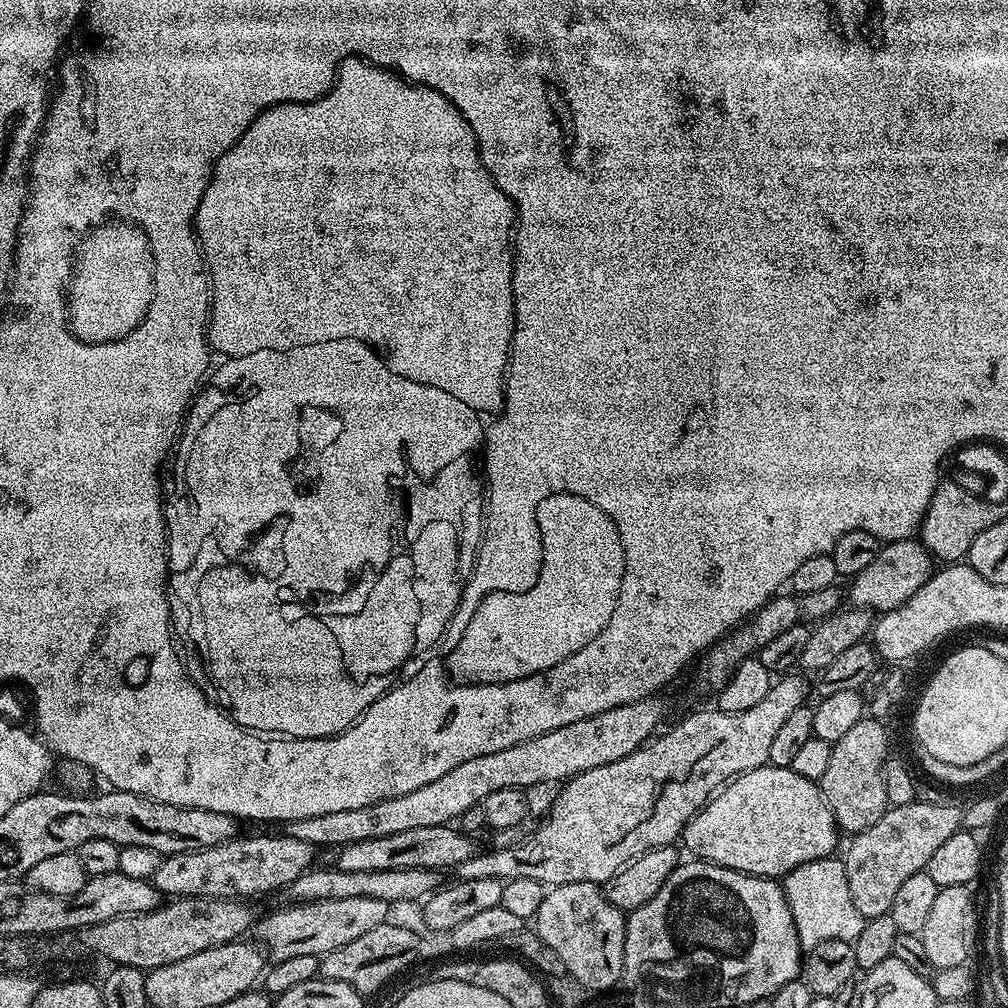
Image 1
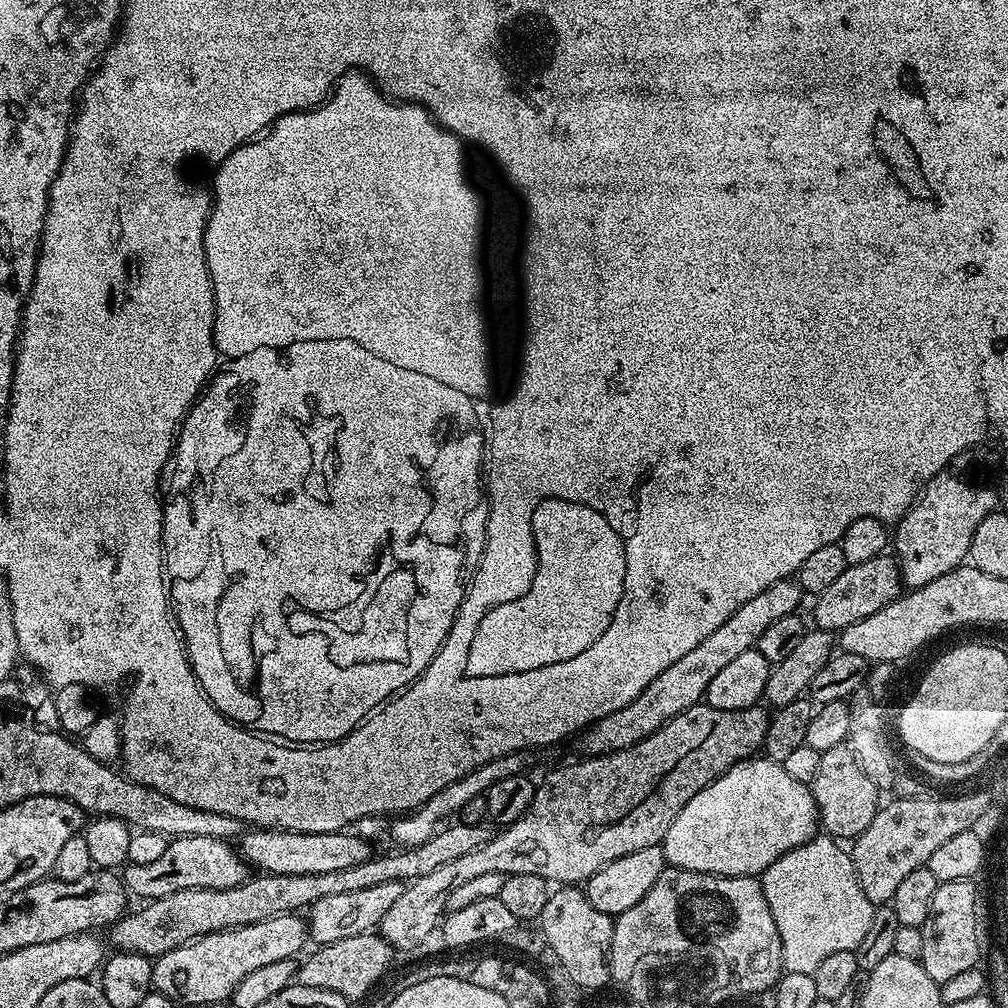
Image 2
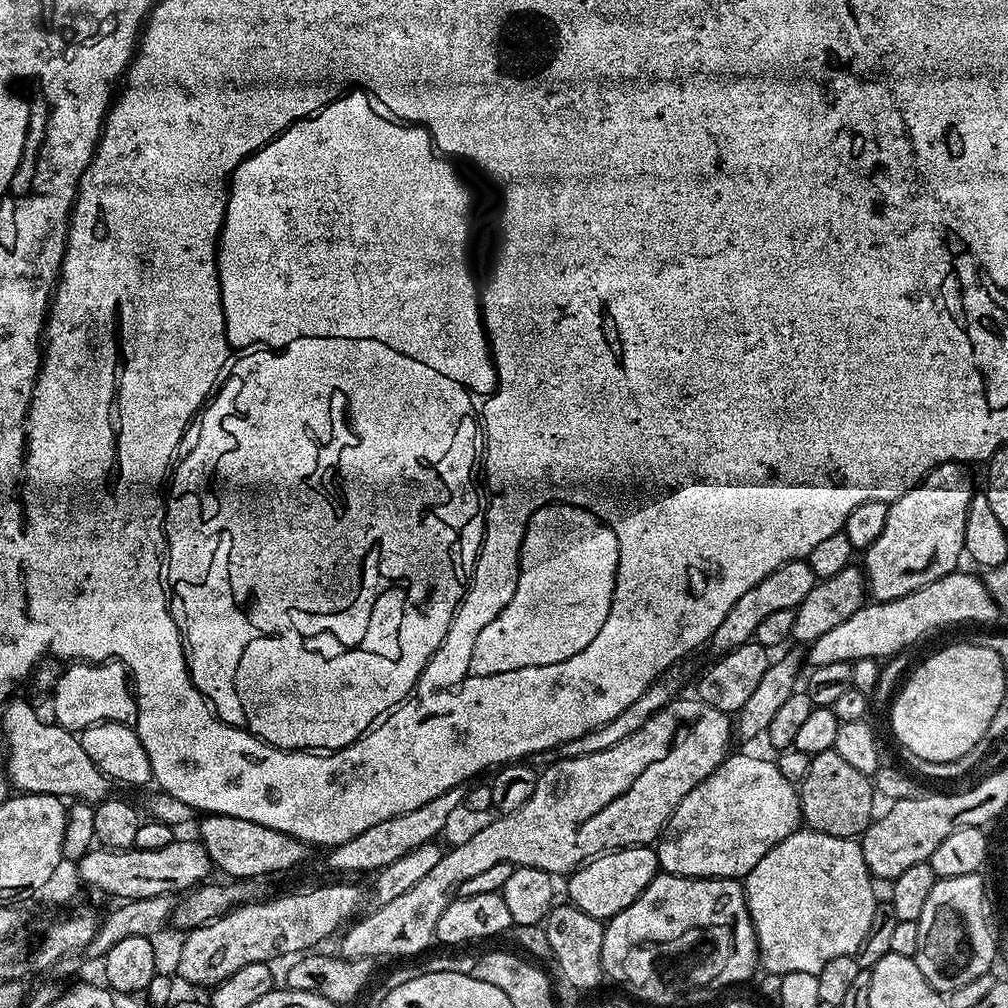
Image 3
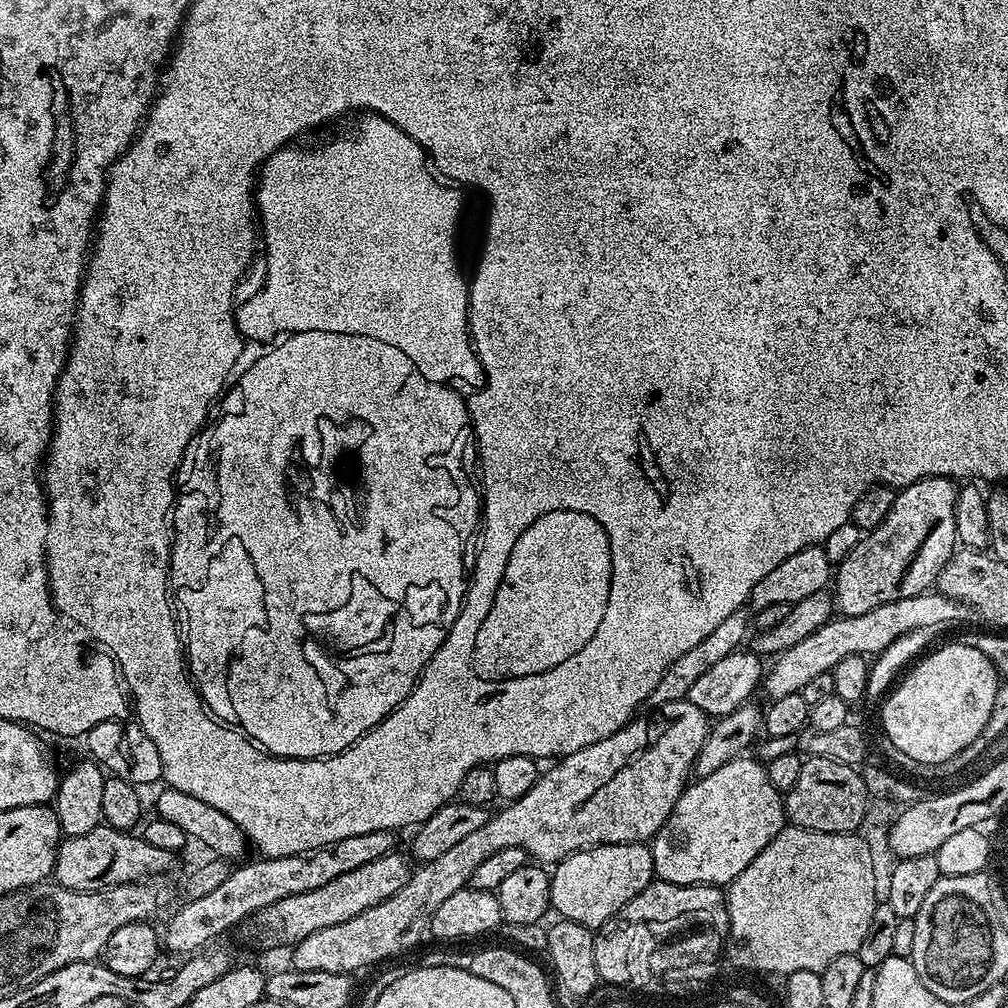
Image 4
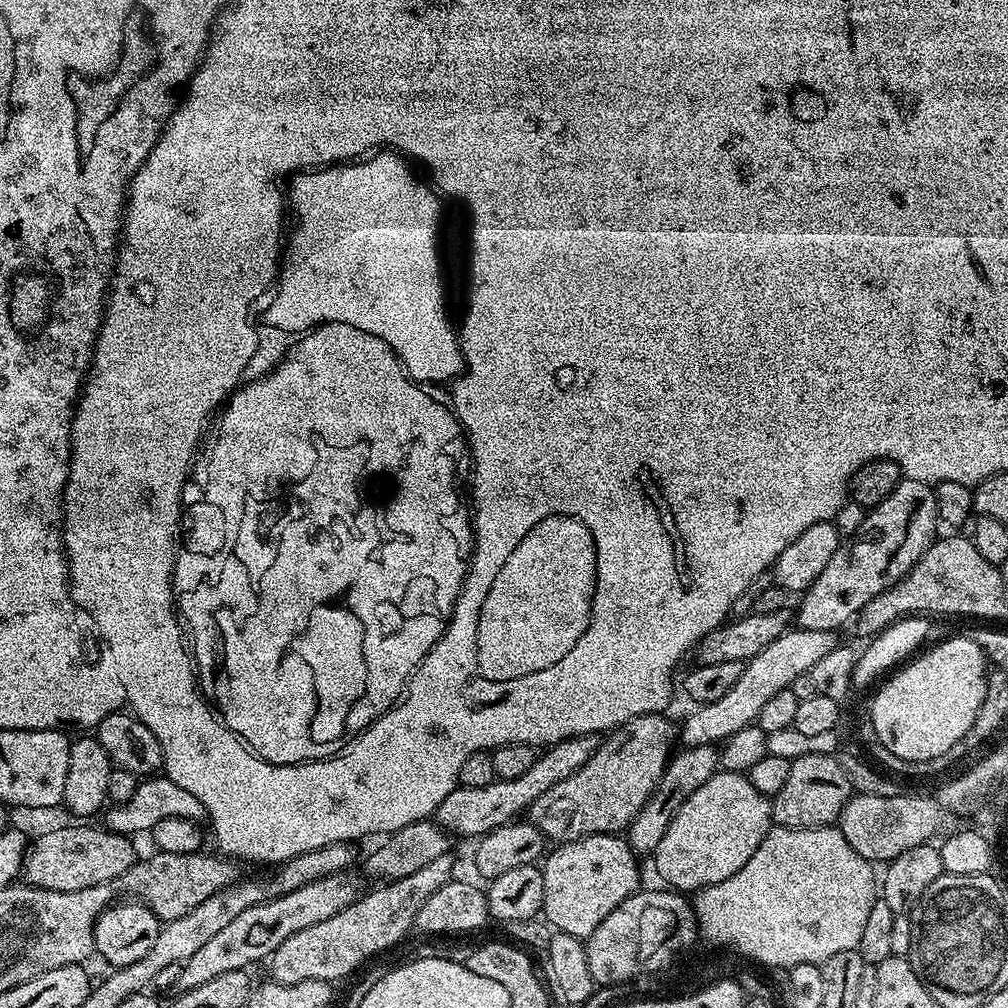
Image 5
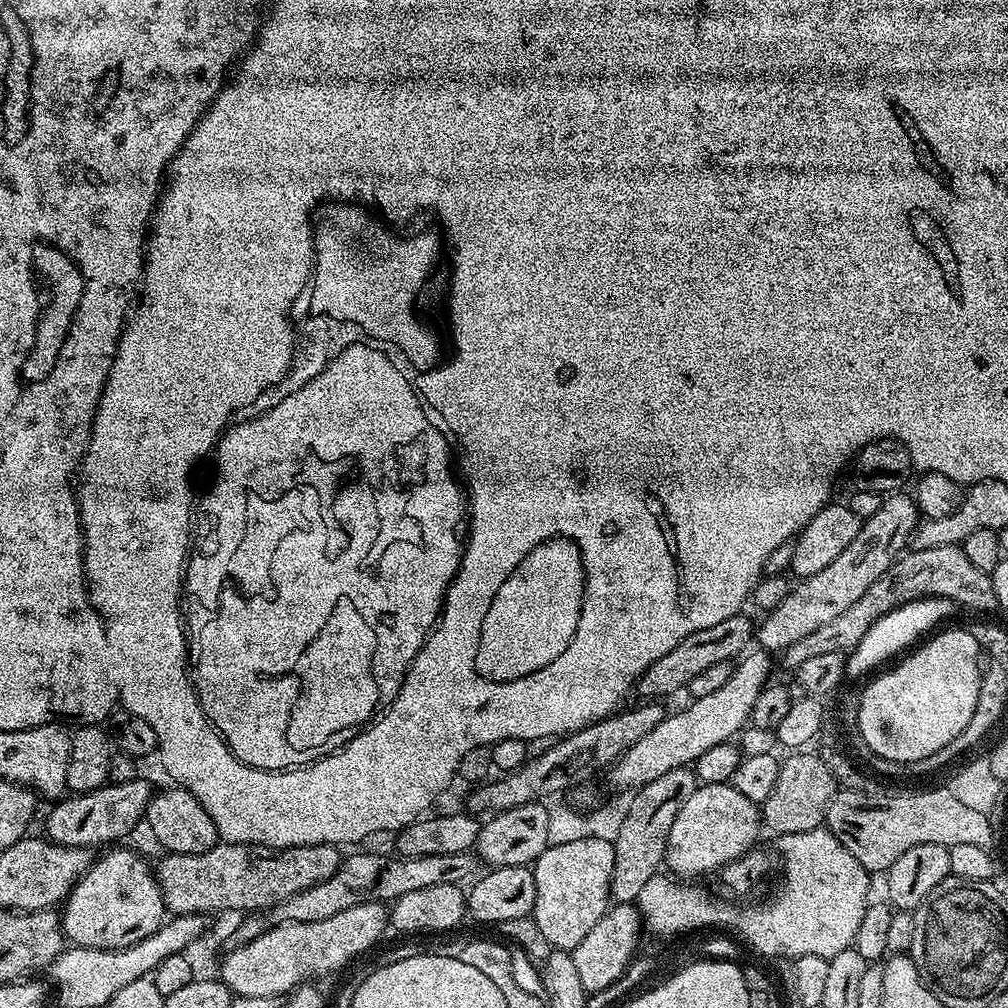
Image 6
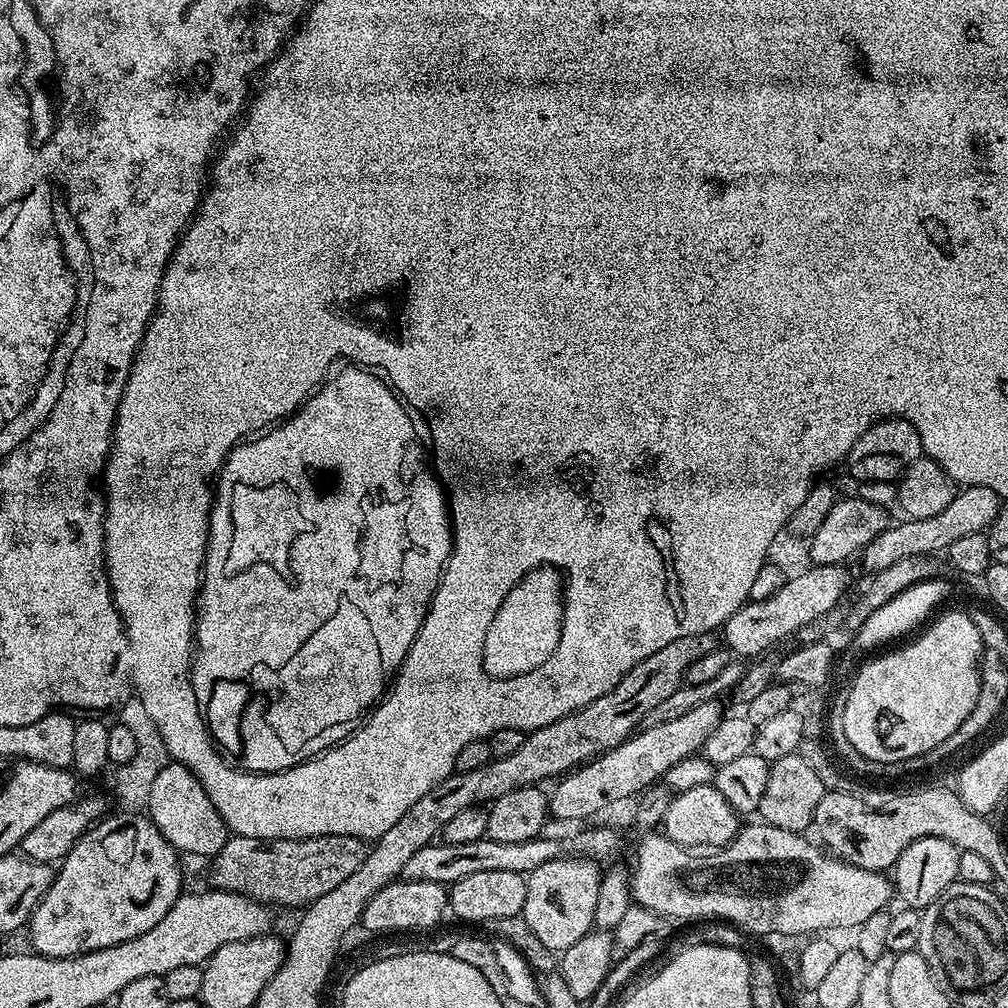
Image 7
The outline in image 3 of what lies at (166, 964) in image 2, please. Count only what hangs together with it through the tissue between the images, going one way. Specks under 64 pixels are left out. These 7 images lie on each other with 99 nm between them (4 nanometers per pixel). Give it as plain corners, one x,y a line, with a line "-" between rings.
324,884
309,892
292,892
289,896
262,900
239,905
224,916
189,931
184,936
180,961
176,964
181,978
208,990
242,970
242,966
250,966
250,962
266,964
276,962
279,956
292,958
315,949
327,936
335,937
357,915
360,888
356,884

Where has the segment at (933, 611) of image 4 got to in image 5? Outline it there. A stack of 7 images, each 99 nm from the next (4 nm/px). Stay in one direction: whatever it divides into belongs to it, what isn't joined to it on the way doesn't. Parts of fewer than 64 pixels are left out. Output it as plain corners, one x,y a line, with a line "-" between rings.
797,627
782,633
770,646
766,646
766,650
762,650
762,654
744,664
738,682
734,682
734,686
730,686
730,690
722,698
718,698
718,702
701,704
692,710
696,712
685,718
684,725
679,725
679,739
684,740
683,743
690,748
703,744
719,745
738,730
755,725
762,706
766,706
766,701
774,698
778,690
790,688
799,675
808,674
814,662
819,662
825,654
830,654
830,650
834,650
837,643
836,632

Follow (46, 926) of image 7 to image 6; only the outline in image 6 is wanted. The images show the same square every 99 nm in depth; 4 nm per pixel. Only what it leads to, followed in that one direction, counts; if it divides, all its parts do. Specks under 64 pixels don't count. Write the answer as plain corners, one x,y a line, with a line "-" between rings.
112,846
105,856
97,855
92,861
88,873
76,883
68,895
62,908
62,923
67,939
81,948
125,948
142,942
142,938
150,938
154,930
158,930
166,919
164,899
160,893
160,885
156,883
154,868
151,863
131,847

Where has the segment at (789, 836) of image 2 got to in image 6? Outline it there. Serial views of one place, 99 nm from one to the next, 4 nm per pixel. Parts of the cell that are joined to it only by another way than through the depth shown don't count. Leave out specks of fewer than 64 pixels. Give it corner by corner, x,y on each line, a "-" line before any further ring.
700,784
694,794
686,798
686,806
678,810
678,818
674,818
674,826
670,826
664,858
667,867
672,867
671,871
680,876
702,872
716,874
739,856
753,851
760,832
761,809
750,802
750,798
738,794
733,784

